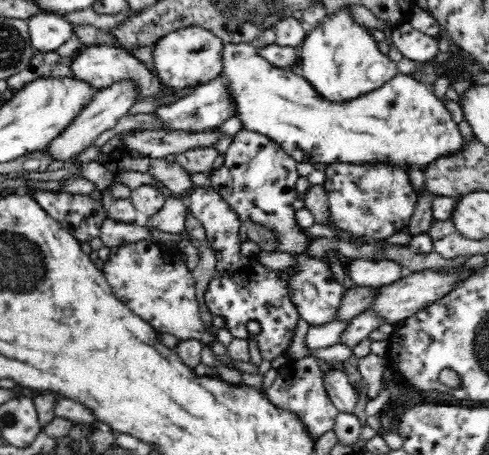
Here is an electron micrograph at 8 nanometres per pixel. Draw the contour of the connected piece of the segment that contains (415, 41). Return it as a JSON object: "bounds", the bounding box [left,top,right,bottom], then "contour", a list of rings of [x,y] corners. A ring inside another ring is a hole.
{"bounds":[392,22,441,63],"contour":[[[409,22],[393,27],[392,40],[410,63],[431,62],[441,56],[440,37],[421,33]]]}

